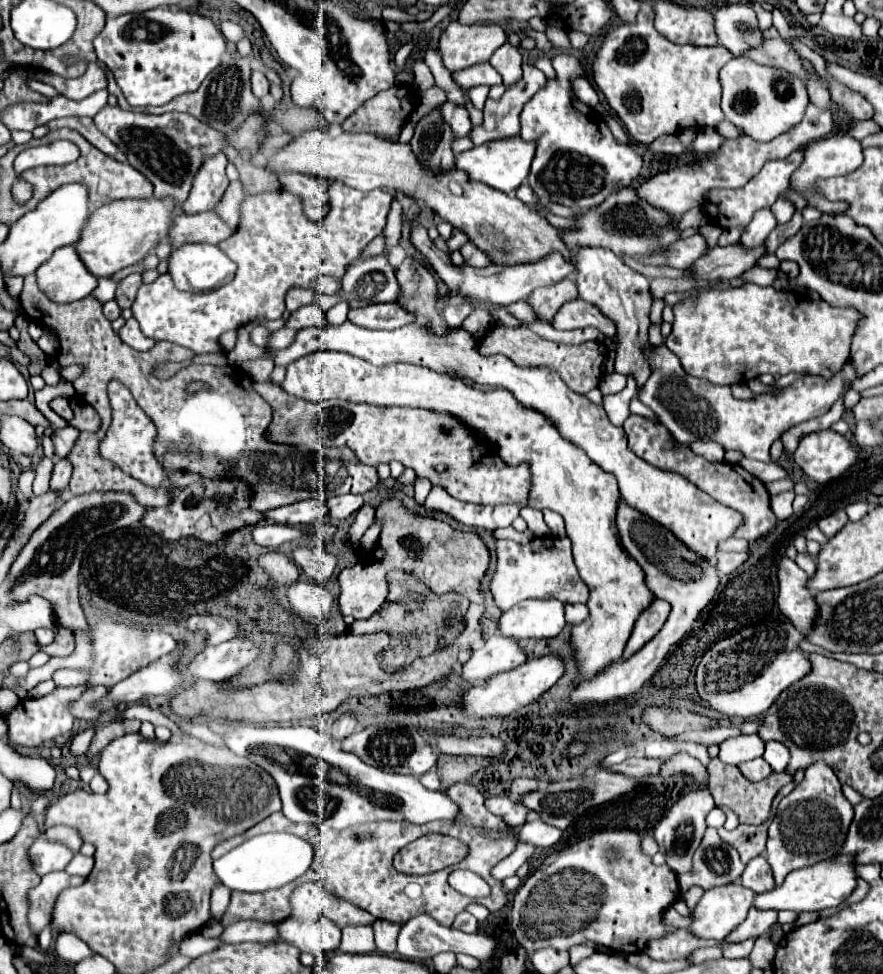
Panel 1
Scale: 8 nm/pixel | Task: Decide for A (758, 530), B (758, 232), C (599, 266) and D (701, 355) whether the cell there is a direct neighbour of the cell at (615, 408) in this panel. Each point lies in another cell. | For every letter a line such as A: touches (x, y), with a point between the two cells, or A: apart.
A: touches (626, 419)
B: apart
C: touches (634, 379)
D: apart

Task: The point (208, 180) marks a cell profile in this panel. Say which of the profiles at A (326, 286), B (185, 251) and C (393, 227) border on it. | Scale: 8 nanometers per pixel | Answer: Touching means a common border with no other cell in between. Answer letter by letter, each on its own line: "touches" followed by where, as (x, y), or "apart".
A: apart
B: apart
C: apart

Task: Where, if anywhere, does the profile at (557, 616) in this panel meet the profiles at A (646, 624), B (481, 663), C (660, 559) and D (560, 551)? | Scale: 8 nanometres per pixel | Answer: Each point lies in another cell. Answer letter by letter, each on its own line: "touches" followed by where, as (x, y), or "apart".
A: apart
B: touches (507, 636)
C: apart
D: touches (535, 598)

